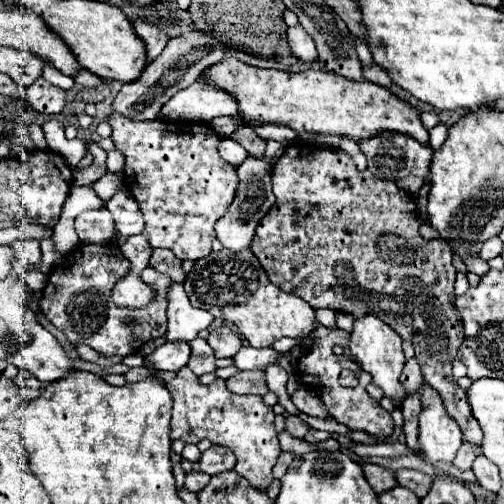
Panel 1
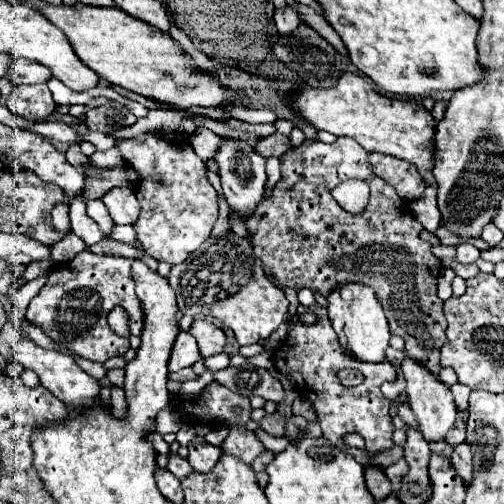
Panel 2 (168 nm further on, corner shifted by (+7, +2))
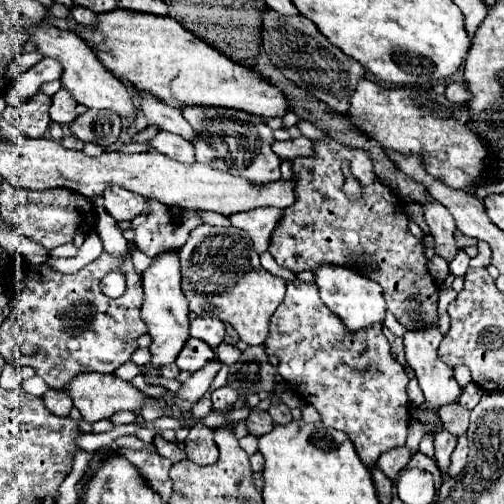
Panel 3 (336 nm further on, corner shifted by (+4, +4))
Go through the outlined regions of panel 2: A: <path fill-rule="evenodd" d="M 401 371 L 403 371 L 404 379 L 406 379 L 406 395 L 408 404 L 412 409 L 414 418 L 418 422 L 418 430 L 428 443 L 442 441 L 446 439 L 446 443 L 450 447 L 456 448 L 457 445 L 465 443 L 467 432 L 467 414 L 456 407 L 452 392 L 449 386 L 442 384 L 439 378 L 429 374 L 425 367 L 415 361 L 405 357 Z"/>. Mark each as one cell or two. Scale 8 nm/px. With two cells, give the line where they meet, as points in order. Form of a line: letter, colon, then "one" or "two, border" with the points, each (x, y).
A: two, border (459, 410), (456, 414), (455, 422), (445, 435), (445, 438)

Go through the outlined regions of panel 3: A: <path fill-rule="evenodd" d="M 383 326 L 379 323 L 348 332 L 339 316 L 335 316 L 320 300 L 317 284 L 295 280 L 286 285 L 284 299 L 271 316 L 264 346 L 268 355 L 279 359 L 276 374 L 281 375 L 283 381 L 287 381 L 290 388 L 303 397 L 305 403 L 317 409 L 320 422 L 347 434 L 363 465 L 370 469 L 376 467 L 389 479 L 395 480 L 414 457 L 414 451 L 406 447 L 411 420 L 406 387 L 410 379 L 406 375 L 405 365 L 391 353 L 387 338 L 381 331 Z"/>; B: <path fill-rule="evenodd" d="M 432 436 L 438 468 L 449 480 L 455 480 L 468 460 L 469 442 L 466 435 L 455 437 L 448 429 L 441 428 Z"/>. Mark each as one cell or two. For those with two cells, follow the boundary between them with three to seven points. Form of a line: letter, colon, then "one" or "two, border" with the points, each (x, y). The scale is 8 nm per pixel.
A: two, border (405, 444), (388, 448), (382, 452), (376, 459), (375, 466)
B: two, border (458, 437), (450, 454), (447, 475)

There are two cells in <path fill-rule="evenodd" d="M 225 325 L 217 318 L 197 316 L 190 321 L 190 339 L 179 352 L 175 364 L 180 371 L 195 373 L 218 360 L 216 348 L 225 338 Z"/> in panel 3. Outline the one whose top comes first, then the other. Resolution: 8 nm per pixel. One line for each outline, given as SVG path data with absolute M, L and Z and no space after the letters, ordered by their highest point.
M197 316L190 321L190 337L205 341L212 349L218 348L225 335L225 325L220 319Z
M190 337L183 350L179 352L175 364L180 371L193 374L216 360L218 360L216 349L212 349L205 341Z

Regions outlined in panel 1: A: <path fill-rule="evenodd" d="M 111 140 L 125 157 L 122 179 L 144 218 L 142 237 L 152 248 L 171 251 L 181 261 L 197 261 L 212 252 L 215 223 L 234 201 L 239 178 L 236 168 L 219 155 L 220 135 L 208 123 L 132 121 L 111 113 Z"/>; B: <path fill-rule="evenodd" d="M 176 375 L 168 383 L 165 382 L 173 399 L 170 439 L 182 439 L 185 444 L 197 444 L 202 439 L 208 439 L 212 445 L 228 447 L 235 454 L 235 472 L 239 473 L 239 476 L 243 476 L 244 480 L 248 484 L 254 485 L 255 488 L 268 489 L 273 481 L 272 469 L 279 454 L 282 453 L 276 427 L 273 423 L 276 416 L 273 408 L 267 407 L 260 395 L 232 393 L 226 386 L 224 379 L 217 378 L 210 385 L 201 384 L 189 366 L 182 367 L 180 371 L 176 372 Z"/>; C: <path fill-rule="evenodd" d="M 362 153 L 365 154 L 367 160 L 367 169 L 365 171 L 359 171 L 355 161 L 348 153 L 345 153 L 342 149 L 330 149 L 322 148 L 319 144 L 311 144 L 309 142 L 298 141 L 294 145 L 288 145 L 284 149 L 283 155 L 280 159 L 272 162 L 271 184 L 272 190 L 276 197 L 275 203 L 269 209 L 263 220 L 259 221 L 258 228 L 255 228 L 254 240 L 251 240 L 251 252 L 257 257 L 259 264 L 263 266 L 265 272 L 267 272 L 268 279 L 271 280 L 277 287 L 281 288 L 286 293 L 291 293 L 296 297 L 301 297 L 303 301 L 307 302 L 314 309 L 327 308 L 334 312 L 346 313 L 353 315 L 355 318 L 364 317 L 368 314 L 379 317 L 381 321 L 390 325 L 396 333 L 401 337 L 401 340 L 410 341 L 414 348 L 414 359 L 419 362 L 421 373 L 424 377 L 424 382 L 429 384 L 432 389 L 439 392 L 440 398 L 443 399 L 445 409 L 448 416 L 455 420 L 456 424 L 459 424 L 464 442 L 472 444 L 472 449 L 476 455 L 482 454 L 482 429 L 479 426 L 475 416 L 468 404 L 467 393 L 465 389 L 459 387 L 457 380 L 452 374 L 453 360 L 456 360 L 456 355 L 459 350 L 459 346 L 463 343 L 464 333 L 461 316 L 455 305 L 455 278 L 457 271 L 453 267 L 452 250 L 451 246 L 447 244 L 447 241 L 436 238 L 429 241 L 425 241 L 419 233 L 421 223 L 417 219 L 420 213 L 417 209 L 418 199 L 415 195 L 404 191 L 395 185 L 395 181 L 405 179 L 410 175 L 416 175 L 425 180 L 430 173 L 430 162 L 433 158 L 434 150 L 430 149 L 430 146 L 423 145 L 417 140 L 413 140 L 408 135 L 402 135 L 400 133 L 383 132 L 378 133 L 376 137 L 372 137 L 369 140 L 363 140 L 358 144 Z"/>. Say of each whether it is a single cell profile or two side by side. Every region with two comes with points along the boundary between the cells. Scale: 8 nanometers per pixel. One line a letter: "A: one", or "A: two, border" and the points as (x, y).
A: one
B: one
C: two, border (367, 169), (377, 177), (393, 182)

